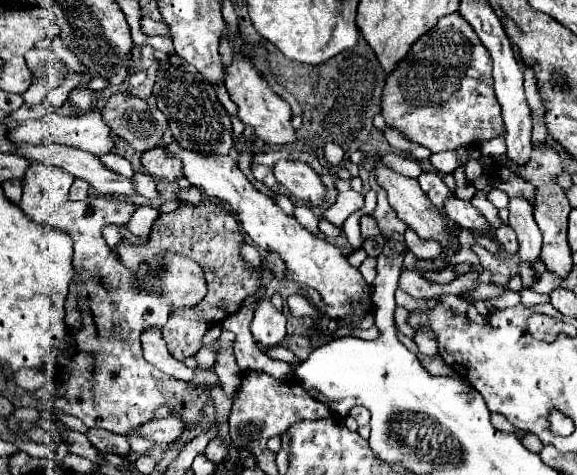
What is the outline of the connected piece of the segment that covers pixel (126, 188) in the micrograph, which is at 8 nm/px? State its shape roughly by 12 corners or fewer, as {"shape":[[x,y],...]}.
{"shape":[[18,146],[18,156],[64,168],[98,194],[136,196],[134,180],[72,146]]}

